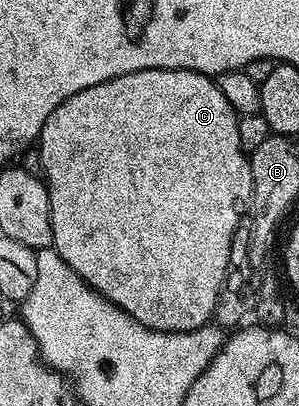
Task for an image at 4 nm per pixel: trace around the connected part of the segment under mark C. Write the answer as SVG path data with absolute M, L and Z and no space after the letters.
M145 69L101 81L101 85L89 85L81 93L73 93L45 121L41 129L37 146L45 165L45 182L51 206L51 238L55 252L58 253L97 293L101 293L113 305L120 307L129 317L141 325L158 331L192 331L206 327L212 322L215 306L219 304L219 294L225 290L229 268L233 262L231 242L235 239L235 230L239 227L239 218L243 210L248 210L251 201L251 160L241 145L237 133L239 116L233 105L225 101L221 89L217 89L214 78L196 71L170 71L169 69Z

